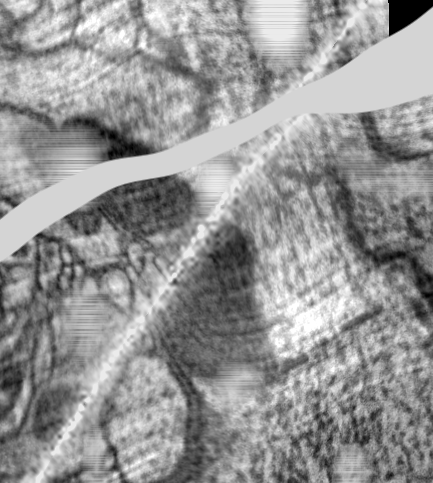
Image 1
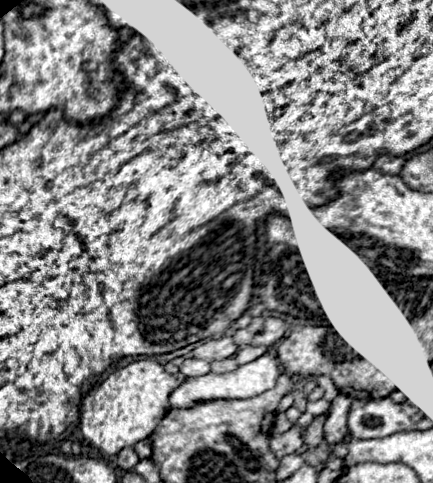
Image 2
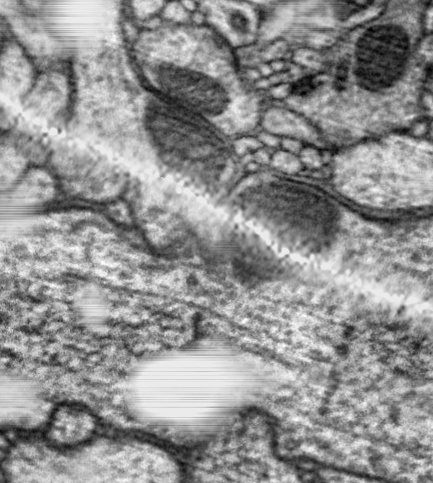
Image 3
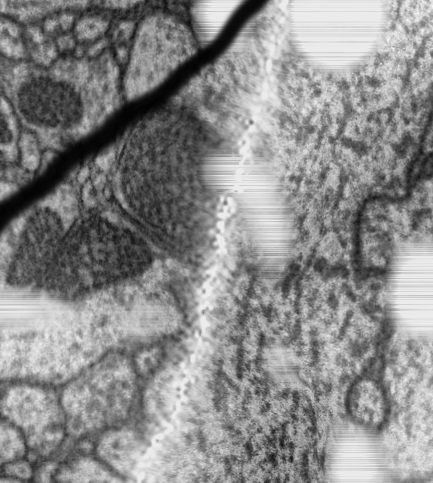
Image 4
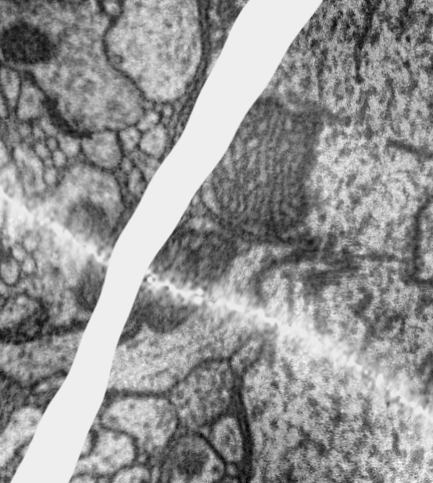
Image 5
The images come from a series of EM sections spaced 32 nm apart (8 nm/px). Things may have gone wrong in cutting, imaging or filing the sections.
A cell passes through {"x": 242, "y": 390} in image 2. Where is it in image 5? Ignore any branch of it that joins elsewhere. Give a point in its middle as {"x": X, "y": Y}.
{"x": 101, "y": 148}

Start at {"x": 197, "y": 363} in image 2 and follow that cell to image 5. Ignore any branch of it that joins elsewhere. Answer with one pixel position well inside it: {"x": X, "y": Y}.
{"x": 145, "y": 125}

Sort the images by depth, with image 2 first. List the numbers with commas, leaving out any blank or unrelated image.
2, 3, 4, 1, 5

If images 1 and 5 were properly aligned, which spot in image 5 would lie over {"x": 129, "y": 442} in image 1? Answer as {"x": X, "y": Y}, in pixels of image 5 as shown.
{"x": 143, "y": 21}

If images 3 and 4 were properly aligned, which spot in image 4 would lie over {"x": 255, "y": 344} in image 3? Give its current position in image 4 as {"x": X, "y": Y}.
{"x": 297, "y": 213}

